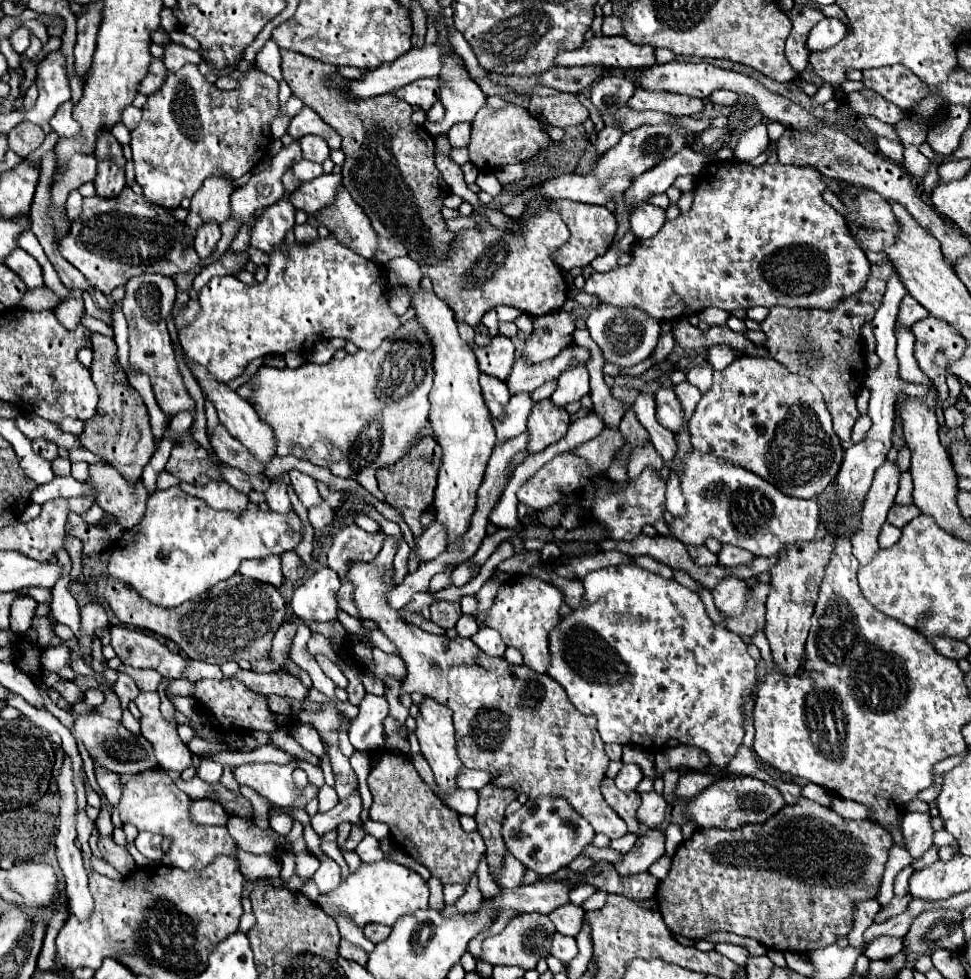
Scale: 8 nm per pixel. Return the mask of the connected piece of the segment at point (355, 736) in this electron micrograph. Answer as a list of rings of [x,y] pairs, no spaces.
[[[367,694],[359,704],[359,716],[351,722],[348,737],[355,750],[373,752],[385,746],[383,721],[389,714],[385,698]]]

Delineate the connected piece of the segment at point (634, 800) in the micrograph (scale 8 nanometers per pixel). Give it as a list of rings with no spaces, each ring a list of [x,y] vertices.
[[[603,778],[601,780],[601,794],[605,798],[605,802],[625,820],[629,832],[637,834],[639,832],[639,822],[635,818],[635,812],[641,804],[641,798],[637,792],[623,792],[623,790],[617,790],[615,786],[615,780],[613,778]]]

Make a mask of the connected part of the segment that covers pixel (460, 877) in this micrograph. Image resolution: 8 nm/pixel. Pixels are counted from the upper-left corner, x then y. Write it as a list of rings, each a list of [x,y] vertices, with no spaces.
[[[383,752],[371,764],[369,788],[373,794],[371,820],[385,822],[391,828],[393,846],[421,862],[441,884],[469,884],[477,870],[485,844],[479,832],[465,832],[459,824],[459,814],[443,804],[443,800],[419,778],[407,756]]]

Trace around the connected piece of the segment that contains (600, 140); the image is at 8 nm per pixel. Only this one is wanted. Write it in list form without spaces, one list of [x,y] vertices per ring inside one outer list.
[[[605,126],[599,134],[597,134],[597,148],[595,148],[595,156],[599,158],[599,156],[603,156],[609,148],[613,148],[617,142],[619,142],[619,138],[623,136],[623,132],[621,132],[621,128],[617,128],[617,126]]]

